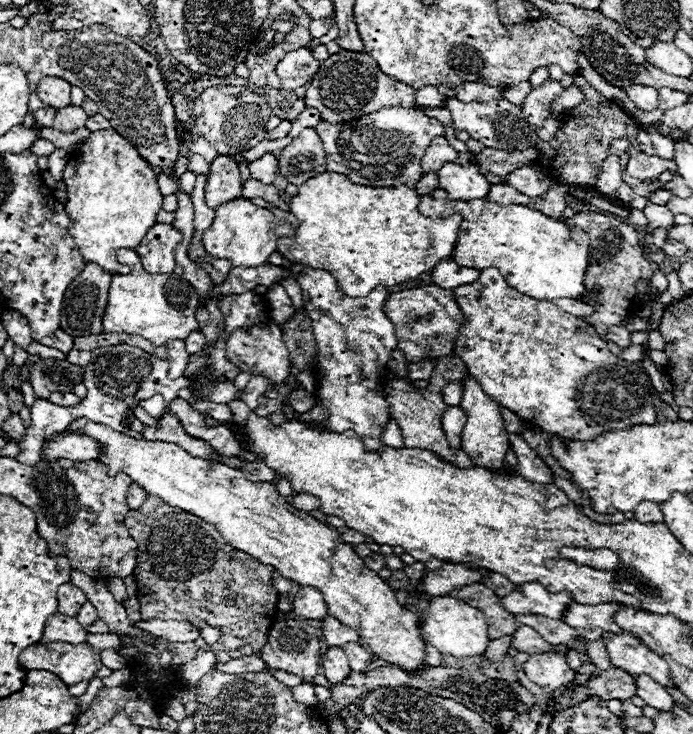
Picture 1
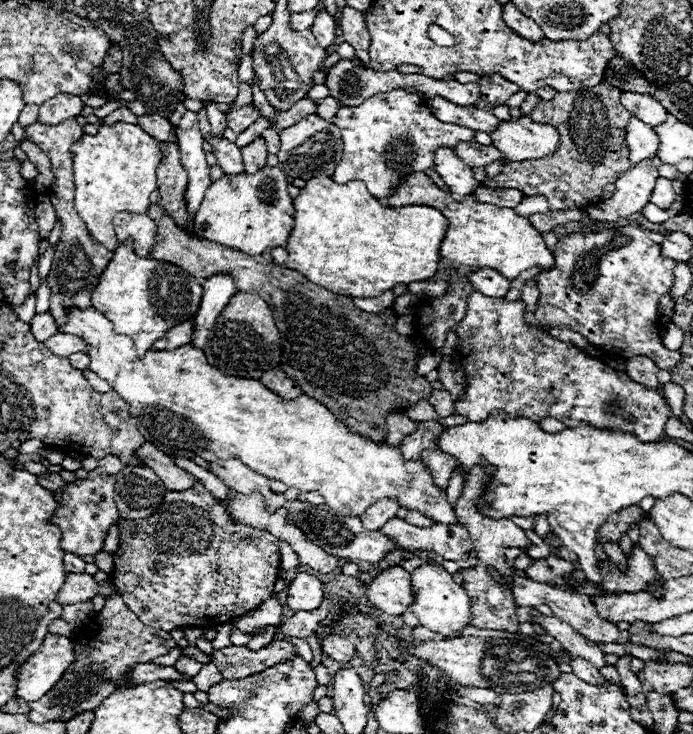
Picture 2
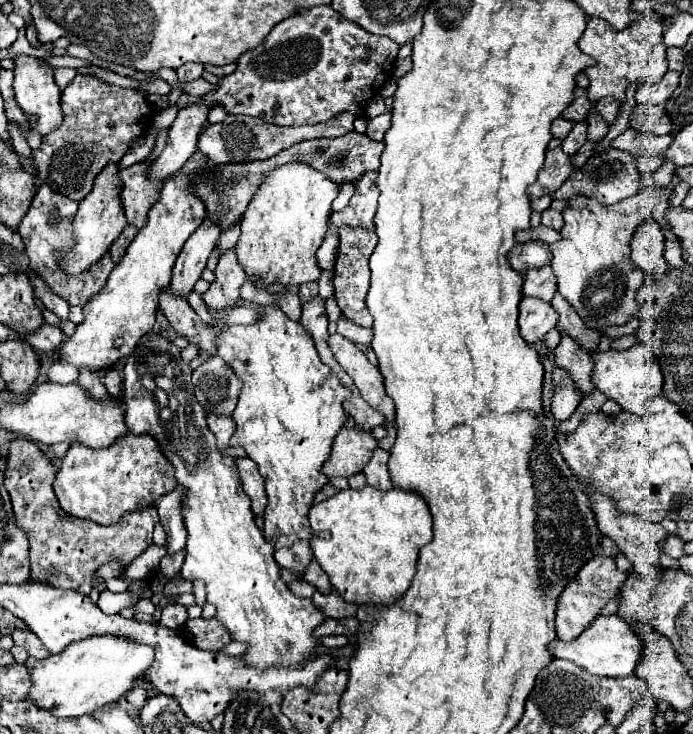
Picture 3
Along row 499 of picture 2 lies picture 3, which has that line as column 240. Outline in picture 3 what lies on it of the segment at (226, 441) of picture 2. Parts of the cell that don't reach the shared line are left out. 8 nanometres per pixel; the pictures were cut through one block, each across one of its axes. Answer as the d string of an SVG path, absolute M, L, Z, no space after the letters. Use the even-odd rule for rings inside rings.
M276 302L262 306L258 310L258 316L260 318L254 324L228 326L216 336L216 354L236 372L242 382L238 406L232 414L236 432L230 444L246 450L248 458L258 464L258 470L266 482L268 504L264 510L264 538L274 544L276 562L282 568L290 568L298 576L302 576L302 570L314 556L310 548L310 528L306 514L312 504L314 492L328 482L328 478L320 470L330 454L330 446L338 430L346 420L342 400L350 396L350 390L338 376L332 374L330 366L320 360L310 334L300 326L300 322L290 320Z

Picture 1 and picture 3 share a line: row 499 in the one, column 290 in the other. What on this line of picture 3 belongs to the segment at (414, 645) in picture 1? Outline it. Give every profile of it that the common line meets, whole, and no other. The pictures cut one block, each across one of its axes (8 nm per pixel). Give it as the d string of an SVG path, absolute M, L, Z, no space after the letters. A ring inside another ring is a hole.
M288 162L264 176L242 216L242 234L236 246L238 262L250 278L260 278L264 286L274 280L288 286L318 280L320 268L316 264L316 250L326 234L332 200L338 196L338 184L324 178L316 168L306 166L306 162Z

